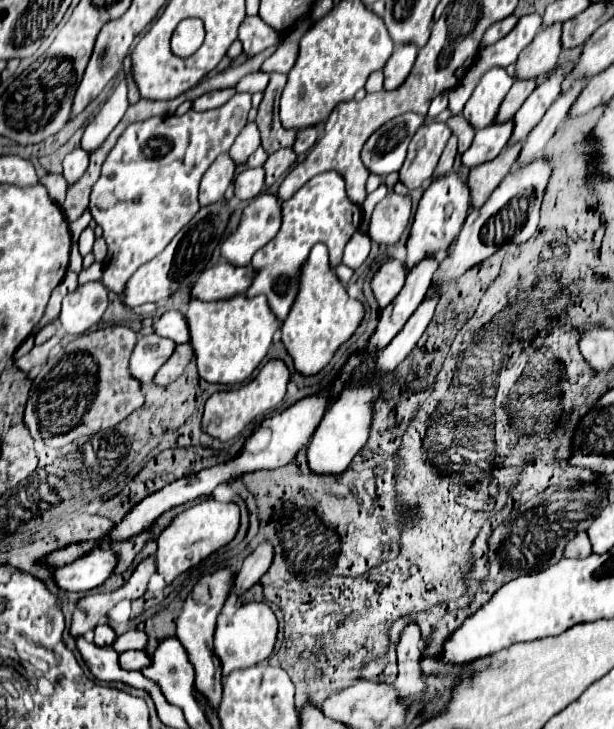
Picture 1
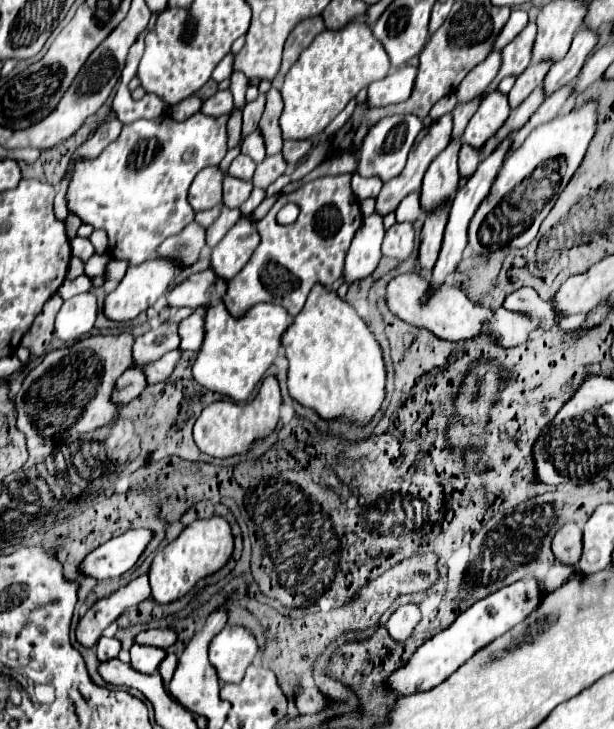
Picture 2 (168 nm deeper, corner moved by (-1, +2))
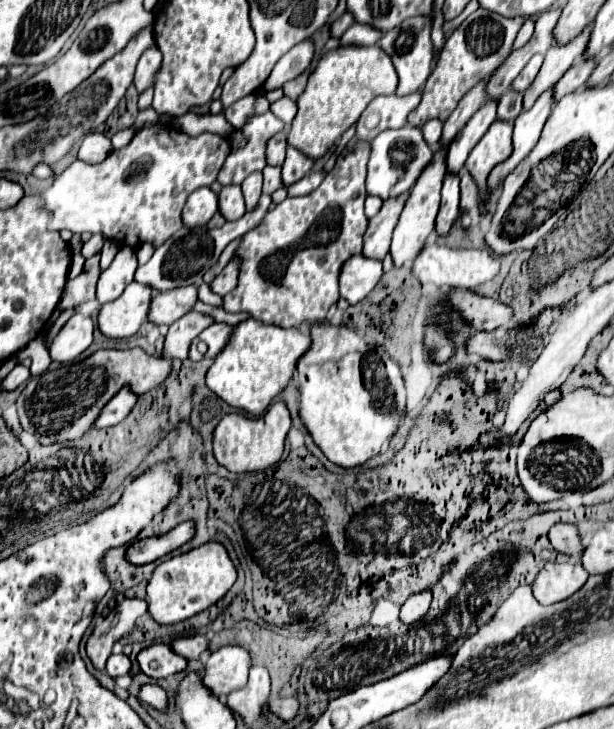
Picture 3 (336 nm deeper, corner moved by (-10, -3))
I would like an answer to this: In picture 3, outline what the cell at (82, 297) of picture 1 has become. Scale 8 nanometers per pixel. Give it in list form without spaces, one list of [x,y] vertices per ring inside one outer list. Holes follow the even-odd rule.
[[[82,312],[74,314],[54,336],[48,348],[50,358],[62,366],[74,364],[82,356],[82,352],[92,344],[92,332],[94,332],[92,318]]]

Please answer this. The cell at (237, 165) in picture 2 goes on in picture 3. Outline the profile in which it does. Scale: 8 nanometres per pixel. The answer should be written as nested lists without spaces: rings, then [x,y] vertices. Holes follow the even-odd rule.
[[[254,172],[252,176],[248,176],[242,182],[242,192],[244,192],[244,200],[246,200],[246,208],[254,208],[254,204],[258,204],[260,192],[262,192],[262,174]]]

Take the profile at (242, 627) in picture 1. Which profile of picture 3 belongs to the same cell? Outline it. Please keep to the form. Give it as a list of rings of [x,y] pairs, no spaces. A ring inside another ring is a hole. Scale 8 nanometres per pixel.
[[[224,646],[210,654],[208,662],[204,664],[202,684],[210,688],[212,696],[224,698],[228,692],[242,688],[248,680],[250,670],[250,656],[240,646]]]

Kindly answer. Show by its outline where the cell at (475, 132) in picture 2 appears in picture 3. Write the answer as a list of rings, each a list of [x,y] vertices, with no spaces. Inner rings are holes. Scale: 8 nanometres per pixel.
[[[496,120],[468,154],[464,168],[470,172],[472,180],[478,186],[478,204],[482,216],[492,214],[496,208],[496,196],[492,196],[486,188],[488,174],[496,164],[508,160],[510,152],[512,152],[512,122]]]

